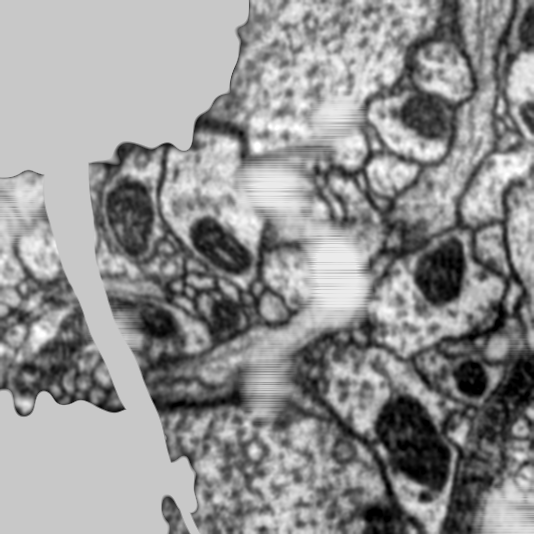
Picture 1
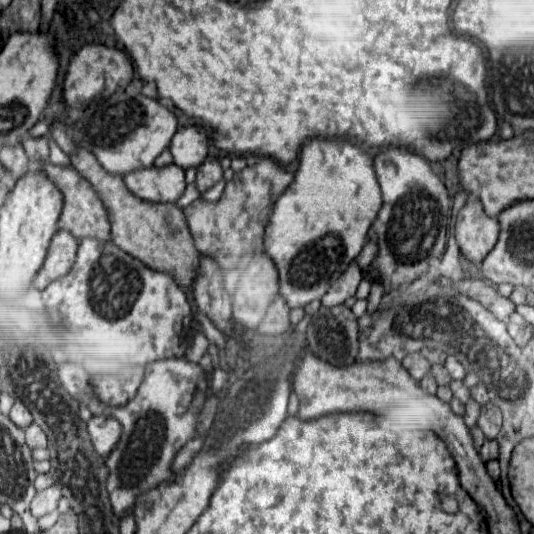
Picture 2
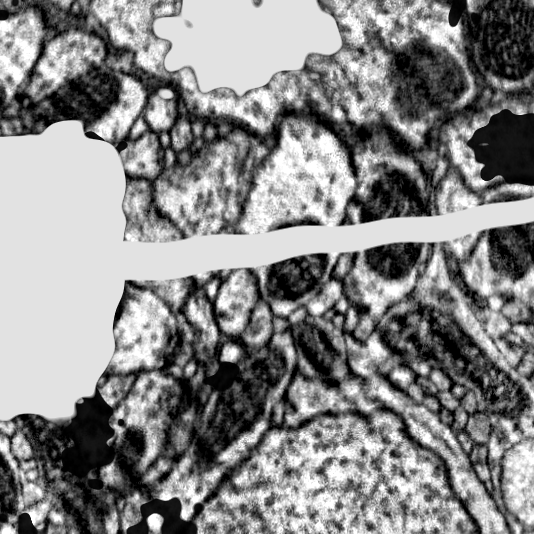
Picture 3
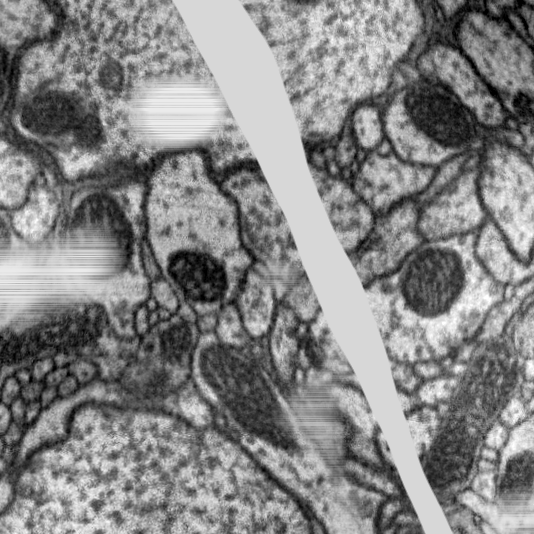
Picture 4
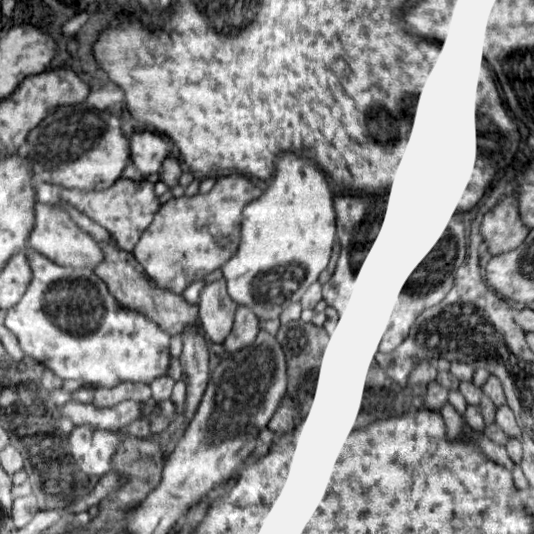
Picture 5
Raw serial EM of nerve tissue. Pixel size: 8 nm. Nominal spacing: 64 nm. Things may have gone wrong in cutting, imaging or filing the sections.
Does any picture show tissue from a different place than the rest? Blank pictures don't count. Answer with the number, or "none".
none

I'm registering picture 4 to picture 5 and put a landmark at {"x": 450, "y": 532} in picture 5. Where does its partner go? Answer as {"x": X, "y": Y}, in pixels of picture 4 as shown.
{"x": 64, "y": 523}

